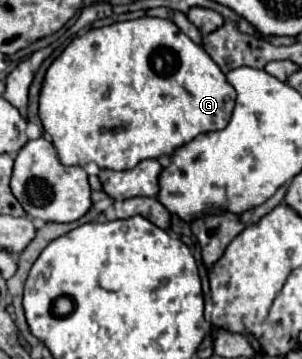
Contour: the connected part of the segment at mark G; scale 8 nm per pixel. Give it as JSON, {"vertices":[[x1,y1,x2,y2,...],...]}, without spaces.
{"vertices":[[159,17,117,21,75,37,49,65,39,93,39,119,45,133,53,135,59,161,67,167,95,163,113,171,133,169,149,157,171,155,173,149,199,133,223,129,231,119,233,107,235,89,203,47,195,45,173,21]]}

